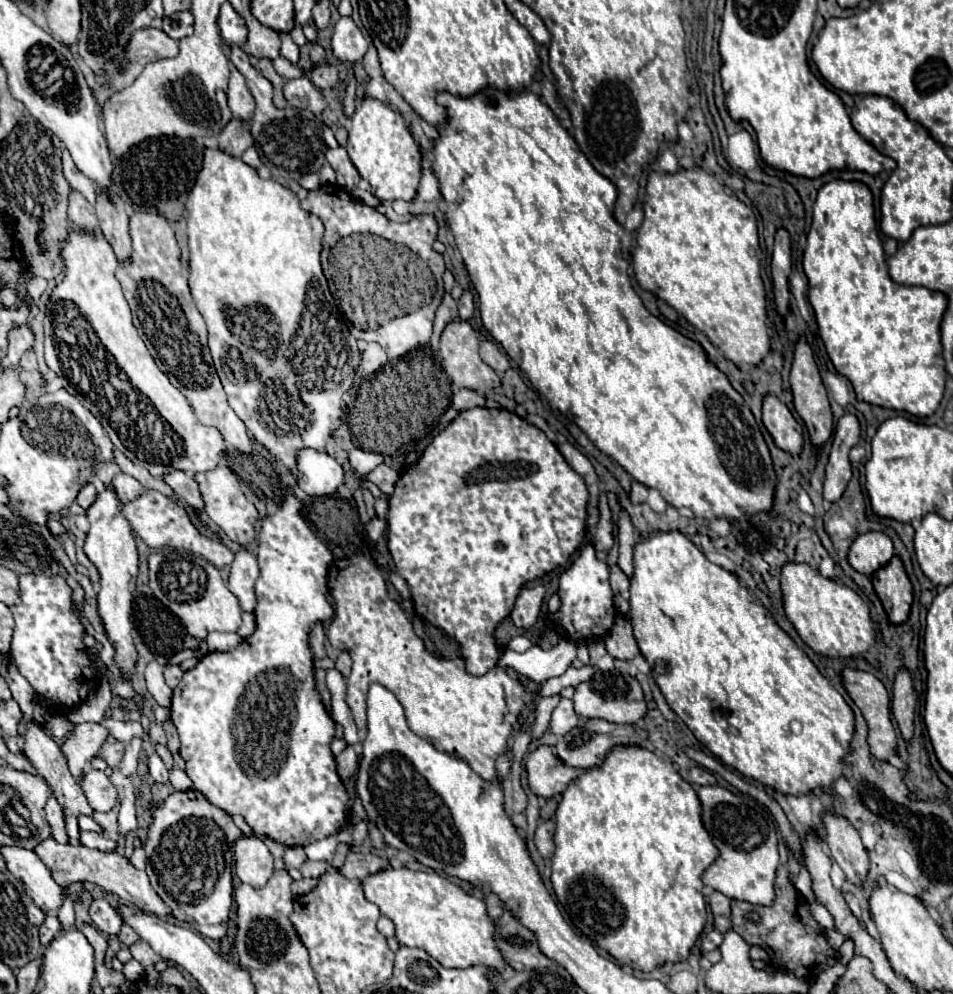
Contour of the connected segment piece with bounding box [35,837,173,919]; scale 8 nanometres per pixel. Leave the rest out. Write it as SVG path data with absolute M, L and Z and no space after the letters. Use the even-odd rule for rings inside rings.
M53 837L45 839L43 843L39 843L39 847L35 849L35 853L51 869L53 879L61 887L67 887L69 883L77 883L77 881L91 881L91 883L97 883L99 887L103 887L105 891L111 891L113 895L121 897L123 901L129 901L129 903L141 907L147 913L155 913L159 917L173 919L171 909L153 891L147 873L135 869L127 857L121 857L117 853L101 853L101 851L95 851L95 849L87 849L83 845L79 845L79 847L73 847L73 845L67 845L67 843L61 845Z

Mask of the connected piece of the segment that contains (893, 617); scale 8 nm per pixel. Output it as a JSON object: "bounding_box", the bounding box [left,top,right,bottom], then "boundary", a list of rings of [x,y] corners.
{"bounding_box":[871,555,913,623],"boundary":[[[893,555],[887,565],[879,567],[871,575],[871,581],[889,615],[889,621],[891,623],[907,621],[913,601],[913,587],[905,573],[901,557]]]}

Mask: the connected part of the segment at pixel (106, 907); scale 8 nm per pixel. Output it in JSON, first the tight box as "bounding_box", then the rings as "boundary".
{"bounding_box":[89,899,123,935],"boundary":[[[93,899],[89,905],[89,917],[95,927],[107,935],[117,935],[123,927],[123,921],[119,919],[119,915],[115,915],[115,909],[107,899]]]}

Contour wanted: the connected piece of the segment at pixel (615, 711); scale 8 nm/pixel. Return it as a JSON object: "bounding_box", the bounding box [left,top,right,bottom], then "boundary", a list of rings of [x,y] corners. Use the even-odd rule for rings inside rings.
{"bounding_box":[573,671,647,723],"boundary":[[[601,671],[595,673],[589,681],[577,685],[573,703],[575,703],[575,711],[579,711],[581,717],[607,719],[611,723],[637,723],[647,713],[647,705],[639,681],[621,671],[613,671],[613,673],[607,671],[607,675]]]}

